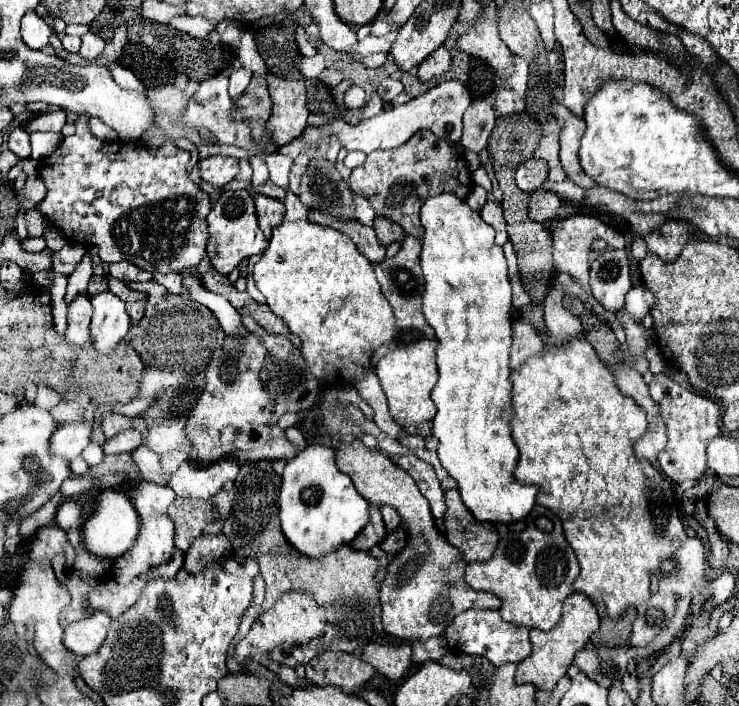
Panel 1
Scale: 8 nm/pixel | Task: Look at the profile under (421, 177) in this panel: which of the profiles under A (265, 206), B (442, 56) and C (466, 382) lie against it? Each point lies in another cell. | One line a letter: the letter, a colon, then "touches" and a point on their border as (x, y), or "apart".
A: apart
B: apart
C: touches (429, 198)

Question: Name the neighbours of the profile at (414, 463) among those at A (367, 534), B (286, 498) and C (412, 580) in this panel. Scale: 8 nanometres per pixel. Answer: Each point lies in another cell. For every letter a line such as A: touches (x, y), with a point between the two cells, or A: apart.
A: apart
B: apart
C: touches (416, 486)

